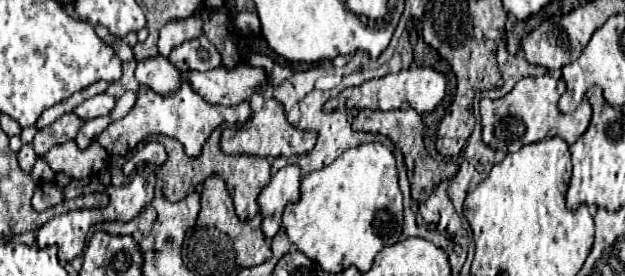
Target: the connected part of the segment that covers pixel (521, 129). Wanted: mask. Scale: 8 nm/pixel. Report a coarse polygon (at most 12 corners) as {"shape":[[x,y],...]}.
{"shape":[[519,80],[505,98],[479,104],[483,142],[505,154],[589,126],[585,98],[561,114],[561,82]]}

